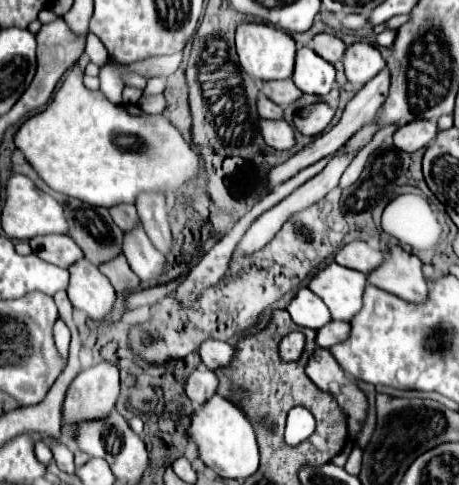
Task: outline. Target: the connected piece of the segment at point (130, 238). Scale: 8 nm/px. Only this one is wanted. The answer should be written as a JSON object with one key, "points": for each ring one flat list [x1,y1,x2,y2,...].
{"points":[[139,223,131,231,125,231,123,235,123,253,135,271,135,275,141,281,149,281,157,277,165,265,163,253,153,249,153,243,149,241,143,225]]}

